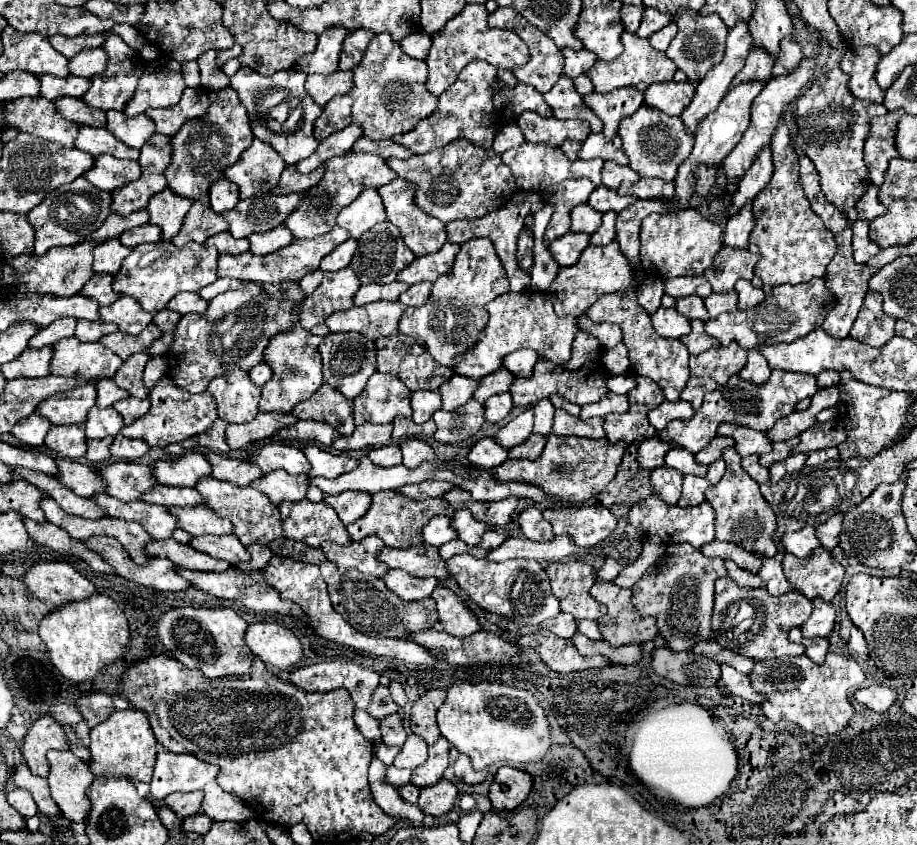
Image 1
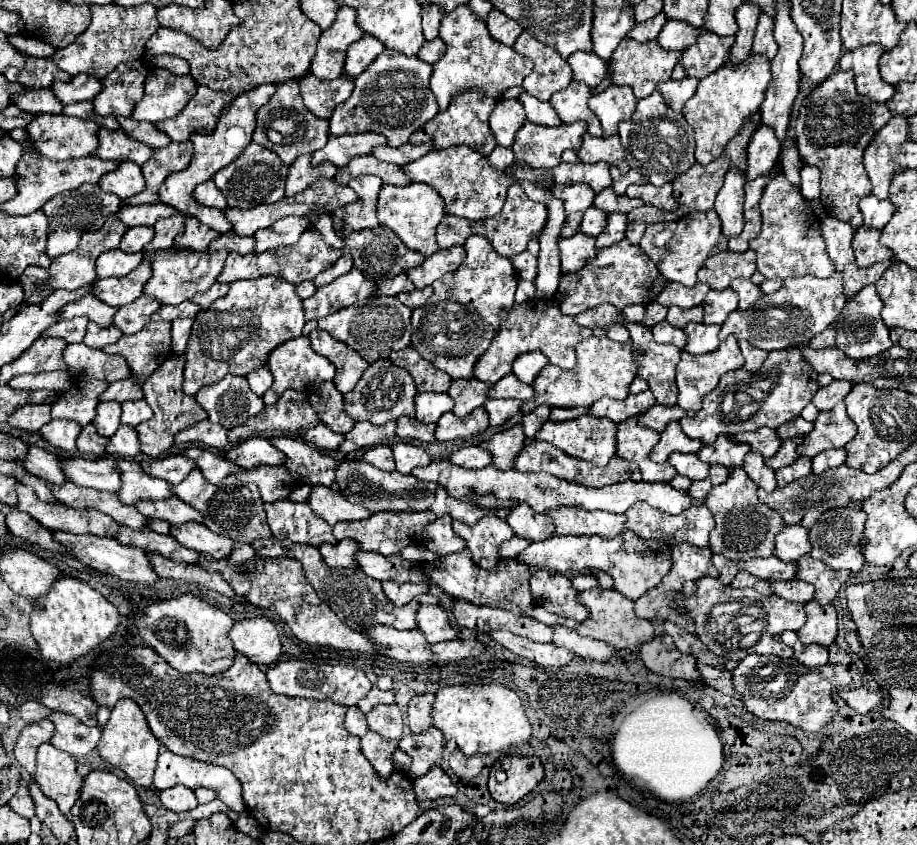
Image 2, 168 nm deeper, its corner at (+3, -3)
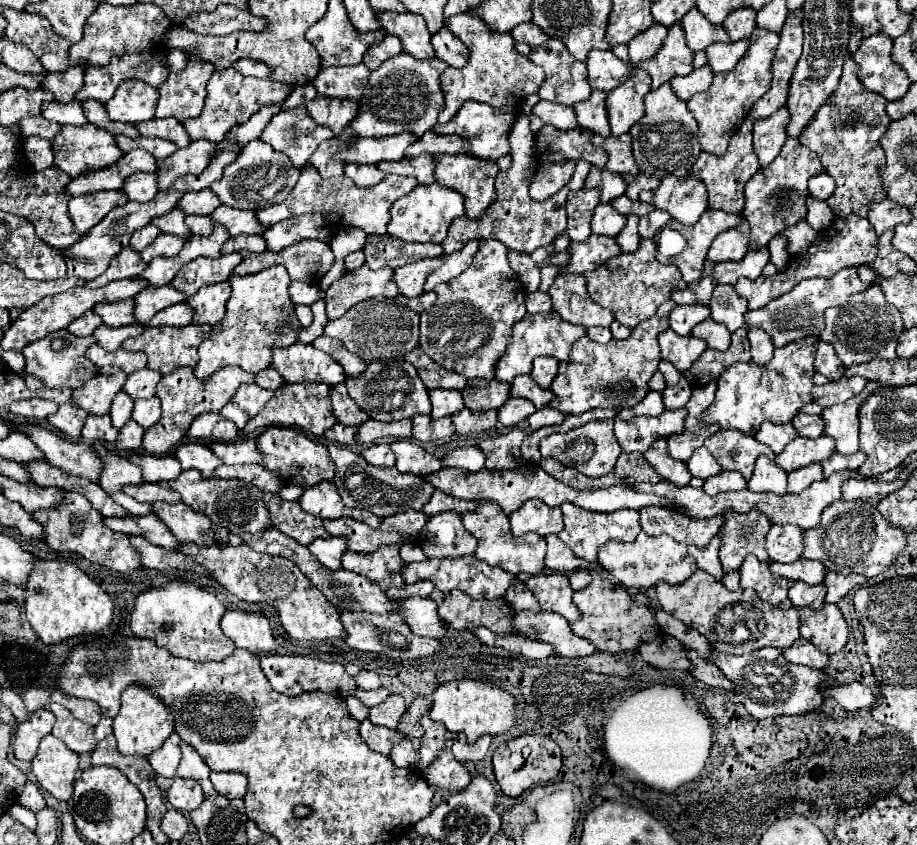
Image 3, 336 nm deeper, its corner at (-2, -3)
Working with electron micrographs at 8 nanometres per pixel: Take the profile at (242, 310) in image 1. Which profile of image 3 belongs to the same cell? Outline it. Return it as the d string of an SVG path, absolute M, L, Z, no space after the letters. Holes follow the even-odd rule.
M272 266L248 276L230 276L232 296L224 322L212 328L212 338L200 344L200 362L194 368L196 378L208 378L218 368L240 366L242 370L256 374L272 364L272 348L292 346L298 338L300 324L294 316L294 304L288 298L290 278L284 266Z

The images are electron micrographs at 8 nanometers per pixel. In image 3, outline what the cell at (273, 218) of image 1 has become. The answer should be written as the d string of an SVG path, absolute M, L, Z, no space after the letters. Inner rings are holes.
M304 166L296 186L290 192L290 196L282 204L258 210L256 216L258 216L258 220L264 226L272 226L272 224L276 224L280 220L286 220L286 218L292 218L292 216L318 212L318 214L324 214L324 218L328 218L328 222L336 222L340 226L362 228L366 234L386 234L386 226L390 222L390 208L392 208L392 204L398 198L410 194L416 186L418 186L418 180L414 176L390 174L382 182L378 182L376 186L360 188L346 176L322 178L316 168Z

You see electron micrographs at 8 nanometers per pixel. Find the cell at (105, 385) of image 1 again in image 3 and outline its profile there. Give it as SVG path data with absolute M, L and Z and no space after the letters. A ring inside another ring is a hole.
M150 368L136 370L128 376L122 392L126 392L130 398L152 398L156 394L156 384L162 376Z

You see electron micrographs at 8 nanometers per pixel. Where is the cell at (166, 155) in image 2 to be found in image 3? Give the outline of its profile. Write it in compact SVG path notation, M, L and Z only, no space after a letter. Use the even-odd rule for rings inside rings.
M194 140L186 148L178 148L174 154L170 154L160 162L160 172L156 172L160 190L166 190L176 178L186 174L202 174L204 168L214 158L216 144L208 140Z

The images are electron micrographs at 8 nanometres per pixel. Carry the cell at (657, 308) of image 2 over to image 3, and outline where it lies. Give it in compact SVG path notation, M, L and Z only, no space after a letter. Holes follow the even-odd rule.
M672 300L664 302L652 318L632 328L632 334L626 340L612 338L608 344L592 342L588 336L576 340L572 344L570 358L566 362L560 362L558 376L550 386L550 390L556 394L550 406L562 410L564 414L578 416L594 408L612 408L612 410L632 408L636 406L636 402L644 400L646 392L650 390L648 382L658 370L658 364L662 360L658 334L668 330L668 314L672 308L674 308Z

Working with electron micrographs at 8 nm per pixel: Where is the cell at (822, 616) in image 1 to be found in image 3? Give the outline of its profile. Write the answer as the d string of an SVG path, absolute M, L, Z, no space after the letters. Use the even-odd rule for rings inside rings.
M824 604L820 610L798 608L800 634L826 654L840 652L848 642L848 626L836 604Z

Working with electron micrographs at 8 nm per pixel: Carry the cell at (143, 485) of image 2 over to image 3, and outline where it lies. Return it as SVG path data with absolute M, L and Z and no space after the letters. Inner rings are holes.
M94 444L96 454L102 460L102 470L100 470L100 486L112 494L122 490L122 486L126 484L140 484L142 482L142 474L140 468L134 466L132 462L128 462L128 458L108 450L102 444Z

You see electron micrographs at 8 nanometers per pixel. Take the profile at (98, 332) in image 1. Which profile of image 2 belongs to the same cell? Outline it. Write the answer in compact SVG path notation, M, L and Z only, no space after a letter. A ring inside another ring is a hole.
M89 322L89 324L87 324L87 332L85 332L83 342L85 342L89 348L103 348L105 344L117 342L121 336L123 336L123 334L121 334L115 326L101 328L101 326L95 326L93 322Z

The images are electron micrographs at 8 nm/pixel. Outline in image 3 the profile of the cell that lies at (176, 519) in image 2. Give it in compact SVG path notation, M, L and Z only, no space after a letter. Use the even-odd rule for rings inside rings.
M144 482L144 484L138 484L138 486L124 486L122 488L124 494L136 498L138 502L152 502L152 500L164 500L164 502L178 502L180 500L180 494L168 490L168 488L162 488L154 482Z

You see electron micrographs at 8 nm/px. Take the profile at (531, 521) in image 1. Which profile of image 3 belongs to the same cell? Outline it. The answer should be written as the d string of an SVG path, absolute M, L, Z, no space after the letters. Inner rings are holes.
M540 500L524 502L510 516L510 532L522 536L526 532L536 532L540 536L556 534L562 530L562 512L560 508L550 508Z

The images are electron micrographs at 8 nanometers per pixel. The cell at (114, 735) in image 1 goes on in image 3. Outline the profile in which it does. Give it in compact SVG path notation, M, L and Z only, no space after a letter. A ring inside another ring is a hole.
M138 684L126 686L126 690L122 692L122 708L114 718L114 736L122 754L148 756L152 754L152 750L160 748L160 742L164 742L172 734L172 730L172 712L158 696L154 696L150 690Z

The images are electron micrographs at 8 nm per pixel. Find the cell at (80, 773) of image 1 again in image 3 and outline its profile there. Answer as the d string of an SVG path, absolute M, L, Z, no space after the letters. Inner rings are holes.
M48 734L32 760L32 772L40 786L54 798L68 802L72 796L74 774L78 770L78 754L72 752L56 736Z

